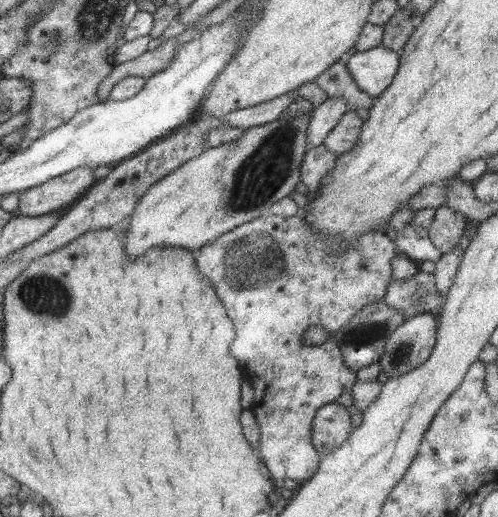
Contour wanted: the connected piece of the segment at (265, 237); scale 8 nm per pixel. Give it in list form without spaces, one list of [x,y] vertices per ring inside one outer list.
[[[265,214],[254,218],[253,220],[244,222],[239,226],[235,226],[229,232],[223,233],[219,238],[204,244],[199,249],[199,254],[195,256],[195,266],[198,271],[205,275],[211,281],[212,287],[222,302],[227,316],[234,324],[235,338],[229,346],[229,355],[240,364],[243,380],[248,381],[254,390],[254,398],[252,406],[249,408],[254,413],[256,422],[259,427],[260,437],[257,446],[258,456],[262,457],[267,471],[271,478],[275,481],[283,481],[289,478],[295,482],[305,482],[311,478],[317,471],[320,456],[314,450],[310,441],[311,422],[315,416],[314,412],[321,406],[329,403],[335,403],[335,400],[350,389],[356,382],[356,372],[351,371],[350,368],[345,367],[341,358],[341,351],[335,342],[323,342],[321,346],[313,346],[313,344],[303,344],[301,336],[309,326],[323,326],[329,332],[335,332],[340,326],[343,326],[351,316],[357,312],[362,306],[366,304],[381,301],[383,295],[386,293],[387,285],[392,279],[391,259],[396,255],[397,250],[394,242],[389,239],[384,233],[377,231],[369,231],[363,233],[355,242],[344,242],[338,236],[336,238],[328,238],[328,236],[320,236],[318,232],[314,232],[300,215],[293,216],[275,216],[274,214]]]

